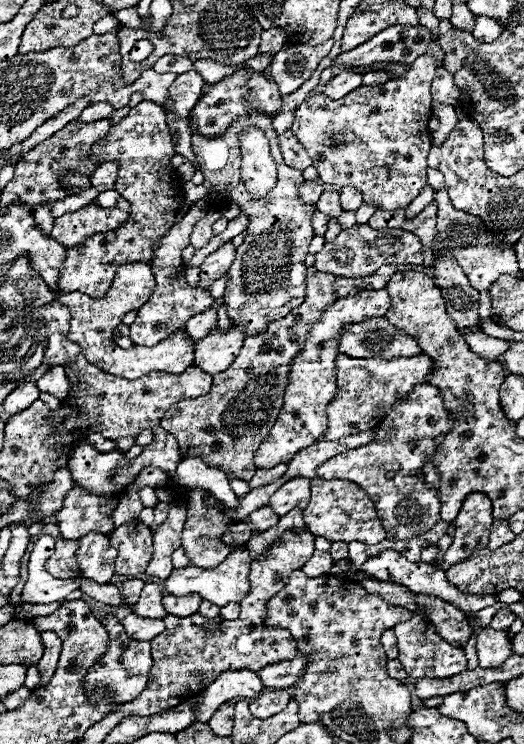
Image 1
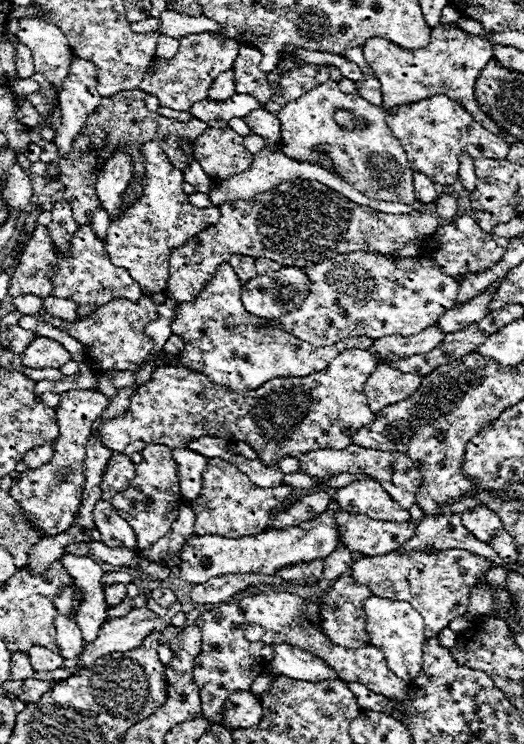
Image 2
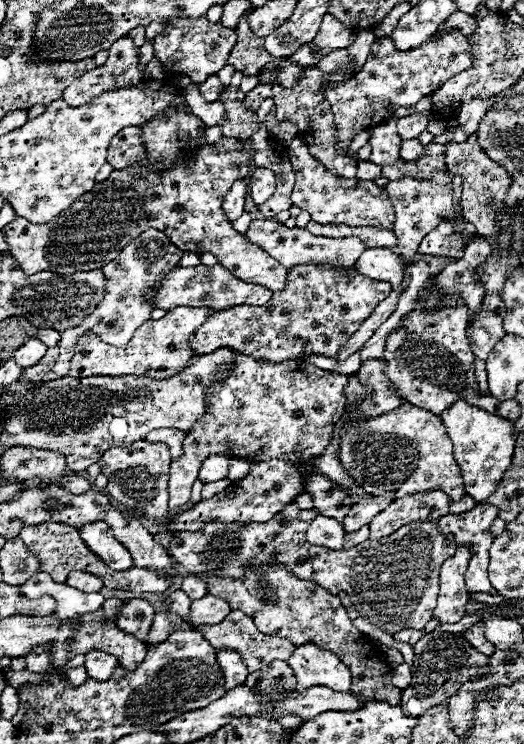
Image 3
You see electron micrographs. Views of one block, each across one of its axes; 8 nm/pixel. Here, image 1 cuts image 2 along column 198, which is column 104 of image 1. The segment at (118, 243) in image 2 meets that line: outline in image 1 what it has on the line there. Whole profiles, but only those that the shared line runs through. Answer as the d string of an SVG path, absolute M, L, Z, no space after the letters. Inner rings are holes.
M88 204L76 212L56 218L52 228L52 238L58 240L64 248L72 248L80 244L86 236L110 232L124 222L126 222L126 212L118 208L100 208L96 204Z

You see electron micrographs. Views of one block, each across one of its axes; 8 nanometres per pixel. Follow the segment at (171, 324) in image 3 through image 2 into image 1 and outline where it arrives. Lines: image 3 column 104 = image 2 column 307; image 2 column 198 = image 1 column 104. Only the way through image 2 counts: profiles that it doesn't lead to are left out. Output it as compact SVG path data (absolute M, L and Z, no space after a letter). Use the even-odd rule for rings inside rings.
M122 264L112 280L110 290L102 298L90 298L82 292L70 292L60 296L58 300L70 308L70 330L68 330L68 340L76 342L82 348L82 354L90 364L96 364L100 370L120 376L126 380L134 380L144 376L146 372L184 372L194 364L194 342L188 340L186 330L176 330L172 332L166 340L162 340L156 346L134 345L128 350L120 348L114 342L114 328L122 324L122 318L130 310L138 310L142 304L152 294L154 288L154 276L150 264Z

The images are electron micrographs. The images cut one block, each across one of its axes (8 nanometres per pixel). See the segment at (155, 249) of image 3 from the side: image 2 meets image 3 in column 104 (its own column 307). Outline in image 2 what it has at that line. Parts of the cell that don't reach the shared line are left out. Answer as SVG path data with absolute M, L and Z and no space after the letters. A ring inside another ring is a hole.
M348 252L348 254L336 254L318 264L304 266L302 270L310 278L308 296L302 300L300 308L286 312L286 316L280 316L278 324L282 324L282 328L286 328L290 334L314 346L330 346L348 336L368 336L372 340L392 334L414 336L426 326L434 324L434 320L438 320L442 312L454 308L456 294L460 290L458 282L446 274L440 274L428 258L390 260L376 252Z

